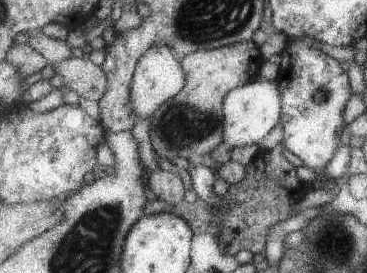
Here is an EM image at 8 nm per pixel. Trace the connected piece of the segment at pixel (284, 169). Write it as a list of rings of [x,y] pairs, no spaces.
[[[284,143],[269,151],[257,150],[254,159],[245,166],[247,175],[237,184],[231,185],[227,195],[219,197],[219,207],[213,209],[207,203],[197,199],[193,203],[185,202],[170,204],[157,198],[147,203],[147,213],[175,213],[191,225],[195,234],[211,233],[219,242],[219,247],[225,255],[234,256],[243,249],[257,255],[266,251],[269,233],[277,223],[283,223],[295,216],[295,205],[303,201],[307,195],[309,184],[297,177],[297,167],[285,159]]]

